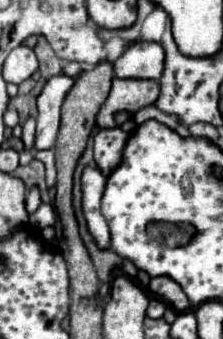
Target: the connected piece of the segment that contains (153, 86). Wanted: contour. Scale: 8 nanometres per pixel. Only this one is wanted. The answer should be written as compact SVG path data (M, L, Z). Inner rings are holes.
M113 79L111 93L107 101L103 103L101 111L97 113L97 125L101 129L115 129L117 121L115 115L119 111L137 113L143 107L149 107L157 101L161 93L161 87L157 81L145 81L145 79Z

